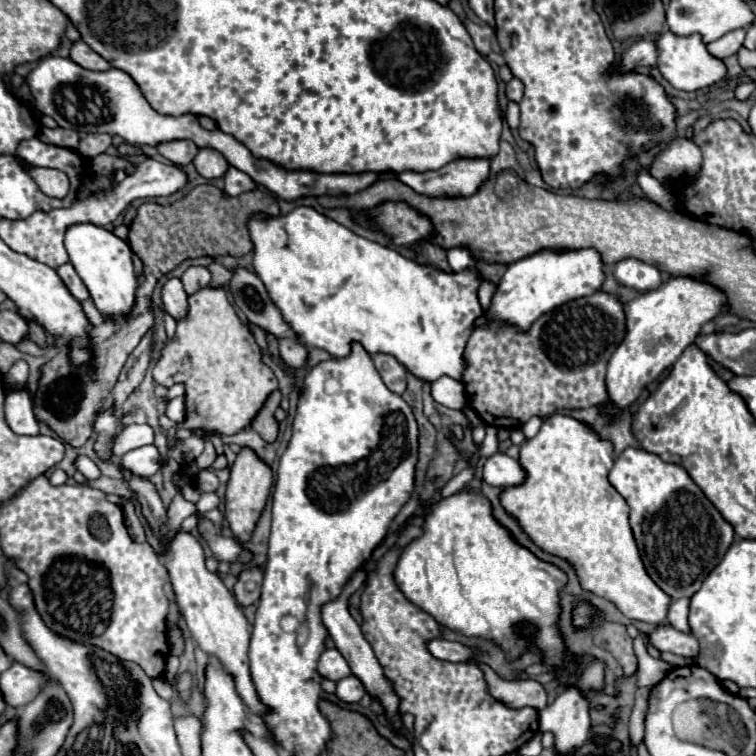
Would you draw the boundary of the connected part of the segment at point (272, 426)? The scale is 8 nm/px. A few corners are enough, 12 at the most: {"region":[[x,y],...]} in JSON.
{"region":[[281,391],[267,397],[251,421],[265,441],[275,441],[279,423],[273,413],[281,403]]}

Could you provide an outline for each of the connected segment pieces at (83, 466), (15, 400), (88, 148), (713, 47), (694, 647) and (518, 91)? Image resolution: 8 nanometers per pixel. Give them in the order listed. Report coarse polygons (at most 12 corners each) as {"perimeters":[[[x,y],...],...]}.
{"perimeters":[[[75,457],[73,465],[85,479],[101,475],[89,457]],[[27,391],[5,397],[5,419],[17,435],[37,435]],[[97,133],[81,139],[77,151],[97,157],[111,145],[111,137]],[[731,31],[709,43],[709,53],[727,59],[743,47],[745,31]],[[669,623],[649,631],[649,643],[659,651],[695,657],[699,643],[691,633]],[[519,79],[507,83],[507,97],[521,101],[523,83]]]}

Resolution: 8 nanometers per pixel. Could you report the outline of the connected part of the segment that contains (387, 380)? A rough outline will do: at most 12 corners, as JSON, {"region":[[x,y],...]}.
{"region":[[383,353],[371,355],[383,383],[397,395],[407,387],[407,369]]}

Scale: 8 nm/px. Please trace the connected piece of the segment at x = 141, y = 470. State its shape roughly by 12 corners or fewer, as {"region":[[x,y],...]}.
{"region":[[155,445],[139,447],[119,459],[123,469],[151,477],[163,467]]}

